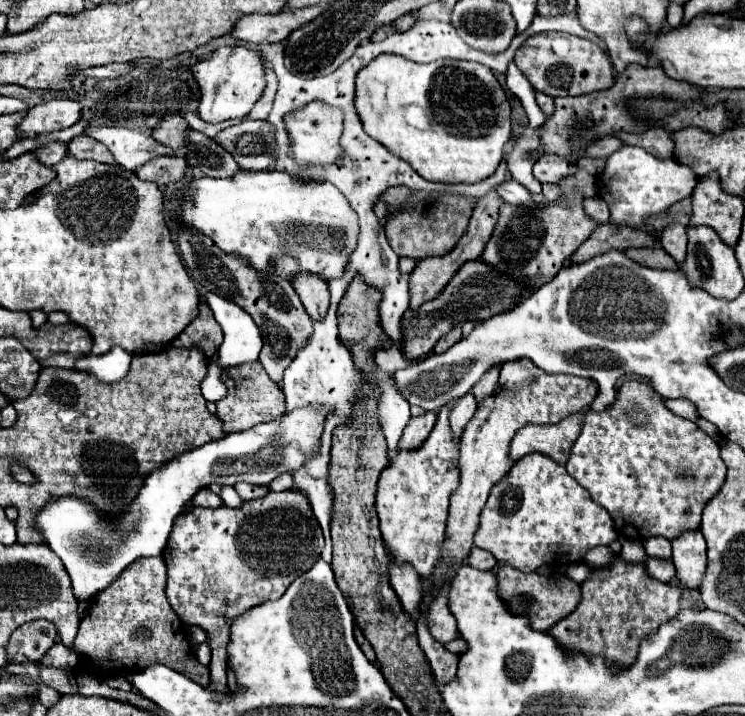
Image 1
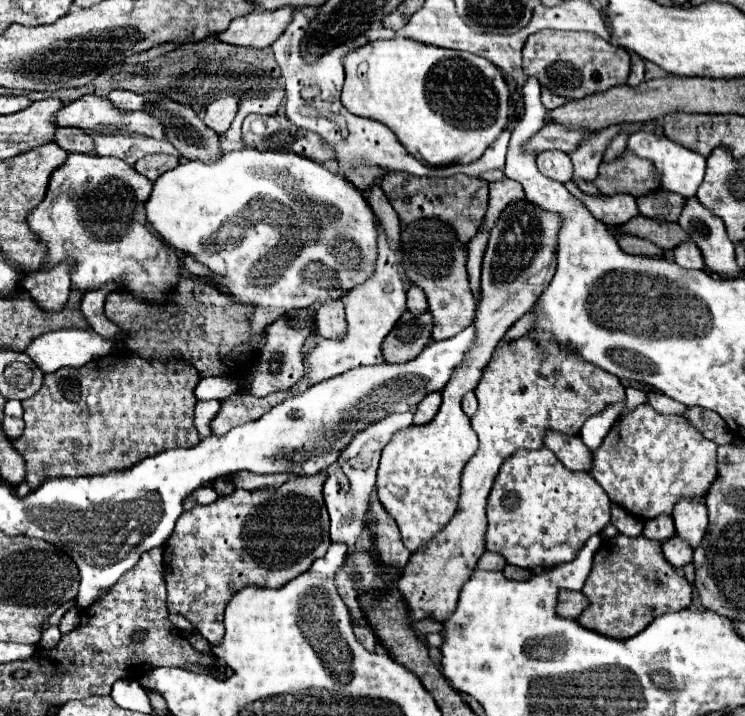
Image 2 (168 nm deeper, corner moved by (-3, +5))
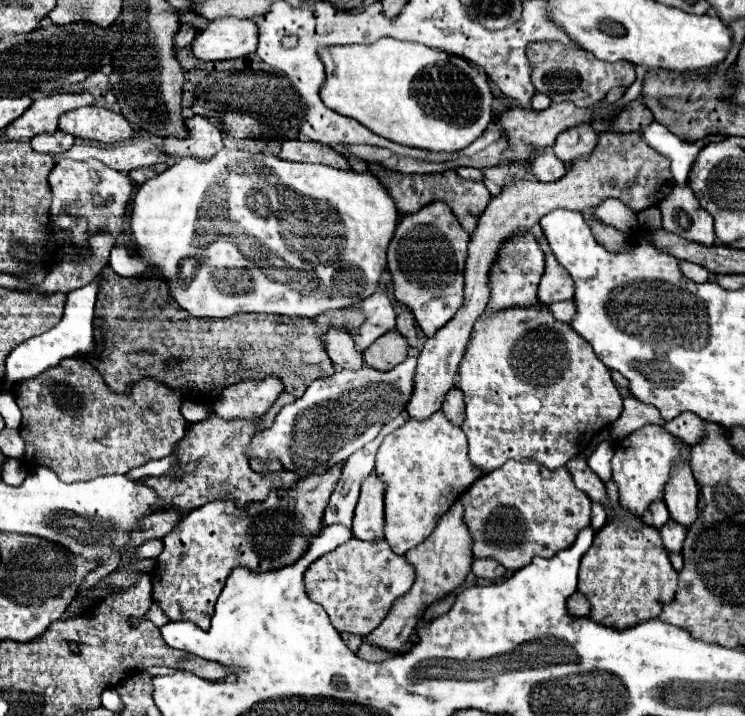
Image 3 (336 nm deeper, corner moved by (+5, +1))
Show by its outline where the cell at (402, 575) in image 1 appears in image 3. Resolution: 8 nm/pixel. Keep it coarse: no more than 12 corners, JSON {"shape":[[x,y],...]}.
{"shape":[[364,480],[354,510],[358,540],[384,540],[384,482]]}

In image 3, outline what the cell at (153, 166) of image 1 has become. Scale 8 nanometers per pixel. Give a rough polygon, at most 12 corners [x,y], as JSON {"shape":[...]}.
{"shape":[[166,164],[132,170],[130,176],[136,184],[162,174]]}

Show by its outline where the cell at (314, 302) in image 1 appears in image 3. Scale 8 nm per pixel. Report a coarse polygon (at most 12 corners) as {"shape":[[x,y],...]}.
{"shape":[[342,330],[324,334],[332,362],[344,370],[364,366],[350,334]]}

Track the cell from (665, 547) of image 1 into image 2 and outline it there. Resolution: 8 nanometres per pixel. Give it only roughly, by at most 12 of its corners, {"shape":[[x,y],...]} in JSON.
{"shape":[[652,518],[644,524],[642,536],[658,542],[672,538],[674,520]]}

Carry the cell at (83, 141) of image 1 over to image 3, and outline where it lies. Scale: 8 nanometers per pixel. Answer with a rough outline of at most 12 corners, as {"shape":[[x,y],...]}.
{"shape":[[64,132],[40,134],[30,140],[32,150],[64,154],[74,136]]}

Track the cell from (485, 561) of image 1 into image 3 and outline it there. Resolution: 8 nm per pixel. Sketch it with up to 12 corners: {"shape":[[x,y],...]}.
{"shape":[[474,560],[472,572],[478,578],[496,580],[506,568],[496,560]]}

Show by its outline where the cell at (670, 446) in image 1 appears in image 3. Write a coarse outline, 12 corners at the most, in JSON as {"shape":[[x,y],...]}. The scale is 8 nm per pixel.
{"shape":[[648,424],[614,446],[620,506],[638,516],[662,500],[690,446]]}

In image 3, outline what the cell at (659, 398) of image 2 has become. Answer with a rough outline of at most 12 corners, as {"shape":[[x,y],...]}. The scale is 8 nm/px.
{"shape":[[636,398],[624,400],[620,418],[612,424],[612,440],[644,424],[664,424],[660,412]]}

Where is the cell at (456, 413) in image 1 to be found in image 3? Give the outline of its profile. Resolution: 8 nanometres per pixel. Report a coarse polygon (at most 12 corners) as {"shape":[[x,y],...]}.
{"shape":[[452,388],[440,408],[444,416],[462,426],[464,396]]}

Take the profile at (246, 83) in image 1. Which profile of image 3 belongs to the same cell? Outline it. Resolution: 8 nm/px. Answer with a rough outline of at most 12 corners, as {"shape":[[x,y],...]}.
{"shape":[[206,116],[186,122],[184,140],[162,140],[174,158],[210,160],[222,150],[222,130]]}

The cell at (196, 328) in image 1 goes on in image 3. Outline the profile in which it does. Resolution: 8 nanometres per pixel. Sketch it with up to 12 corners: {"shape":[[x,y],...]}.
{"shape":[[104,266],[88,362],[116,394],[142,378],[212,406],[276,376],[300,398],[334,374],[312,320],[194,318],[164,280]]}

